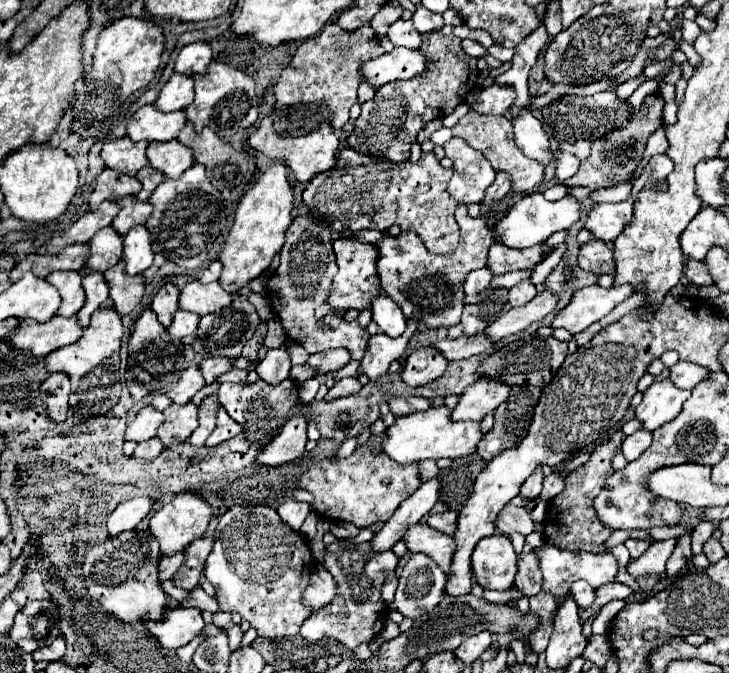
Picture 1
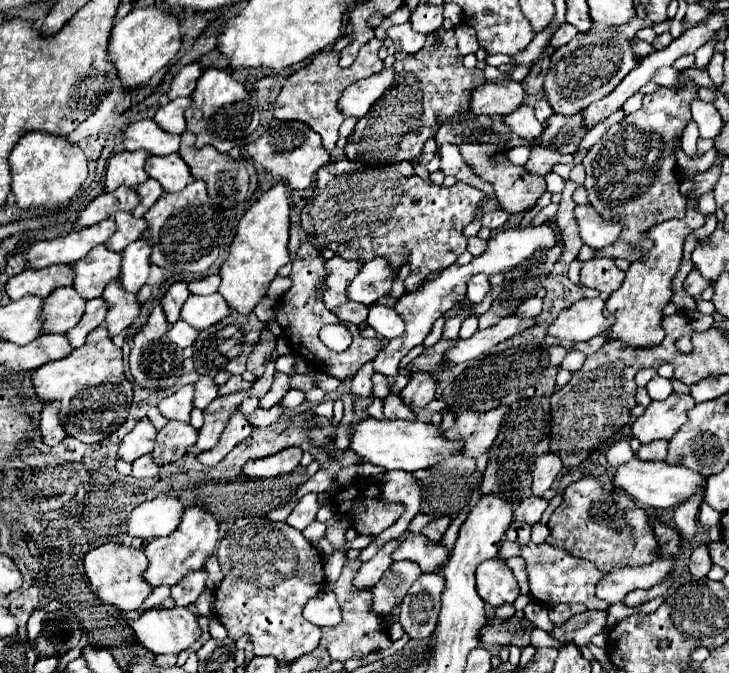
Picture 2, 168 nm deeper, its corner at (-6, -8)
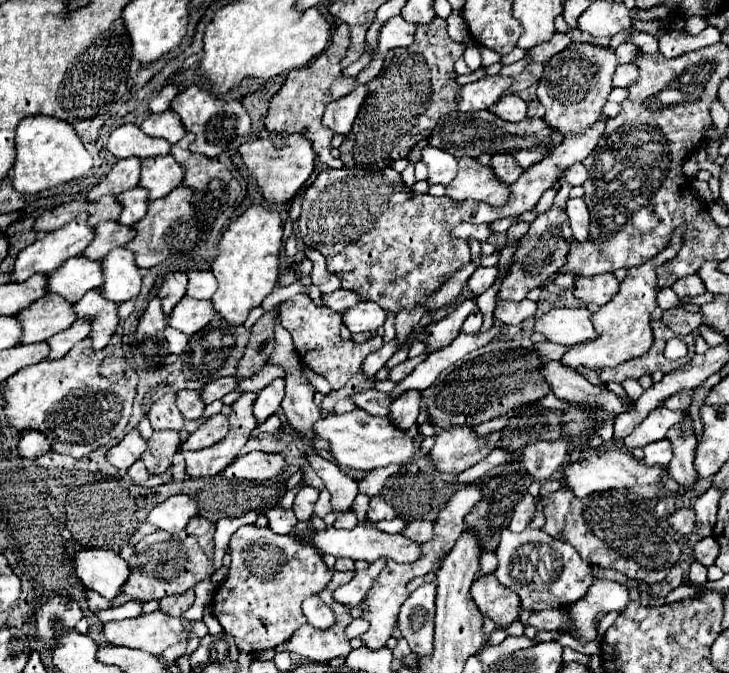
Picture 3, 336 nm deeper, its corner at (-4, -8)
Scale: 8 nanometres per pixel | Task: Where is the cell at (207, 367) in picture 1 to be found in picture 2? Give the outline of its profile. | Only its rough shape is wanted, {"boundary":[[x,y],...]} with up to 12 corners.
{"boundary":[[210,376],[194,384],[194,408],[204,410],[218,396]]}

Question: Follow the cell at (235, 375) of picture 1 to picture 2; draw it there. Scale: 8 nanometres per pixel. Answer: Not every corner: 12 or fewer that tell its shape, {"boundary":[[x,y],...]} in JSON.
{"boundary":[[230,376],[218,386],[218,394],[236,394],[248,390],[252,384],[242,376]]}

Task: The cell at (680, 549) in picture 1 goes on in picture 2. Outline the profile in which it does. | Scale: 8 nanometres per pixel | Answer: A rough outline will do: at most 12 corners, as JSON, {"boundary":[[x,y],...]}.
{"boundary":[[704,494],[688,498],[674,510],[676,528],[692,540]]}

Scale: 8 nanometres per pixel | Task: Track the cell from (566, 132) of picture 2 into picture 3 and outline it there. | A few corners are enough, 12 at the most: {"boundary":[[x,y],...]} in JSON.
{"boundary":[[496,114],[440,118],[430,146],[456,158],[514,154],[522,168],[564,136],[544,118],[518,124]]}

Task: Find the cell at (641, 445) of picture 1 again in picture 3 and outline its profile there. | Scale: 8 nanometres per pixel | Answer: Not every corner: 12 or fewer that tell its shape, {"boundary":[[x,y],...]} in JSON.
{"boundary":[[668,440],[644,446],[646,462],[668,466],[672,446]]}

